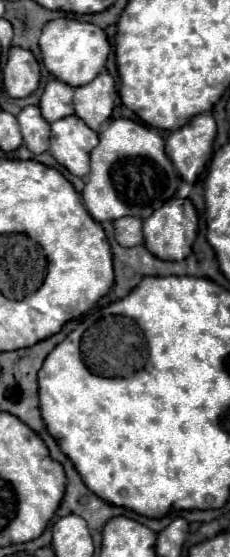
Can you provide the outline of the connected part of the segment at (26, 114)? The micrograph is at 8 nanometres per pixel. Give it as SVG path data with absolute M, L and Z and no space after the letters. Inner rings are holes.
M26 106L18 114L18 124L20 124L20 130L22 130L24 144L32 154L42 154L42 152L48 150L50 124L42 118L38 106Z

